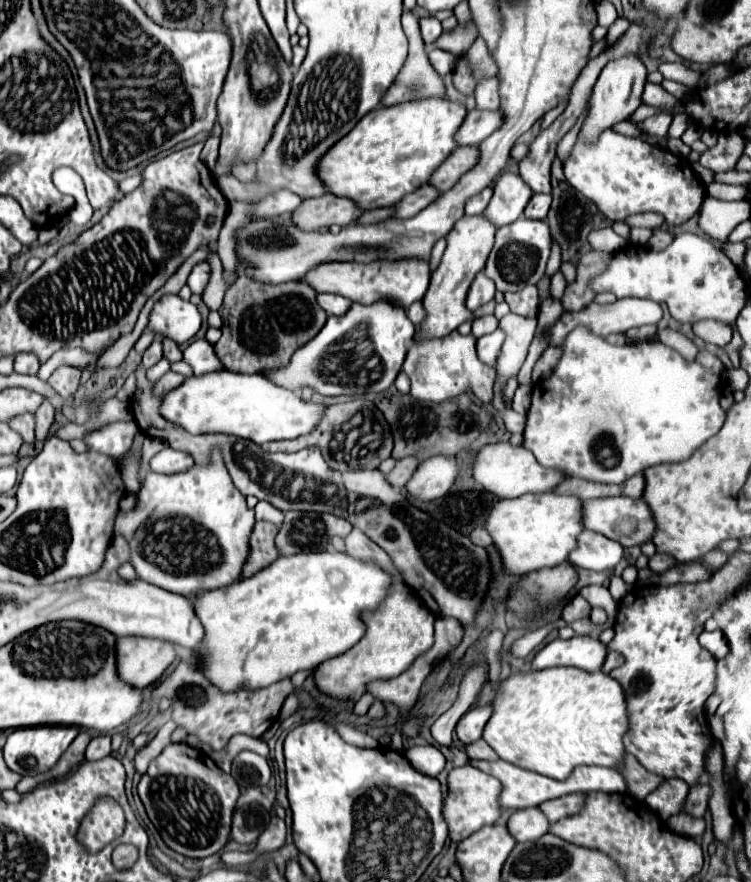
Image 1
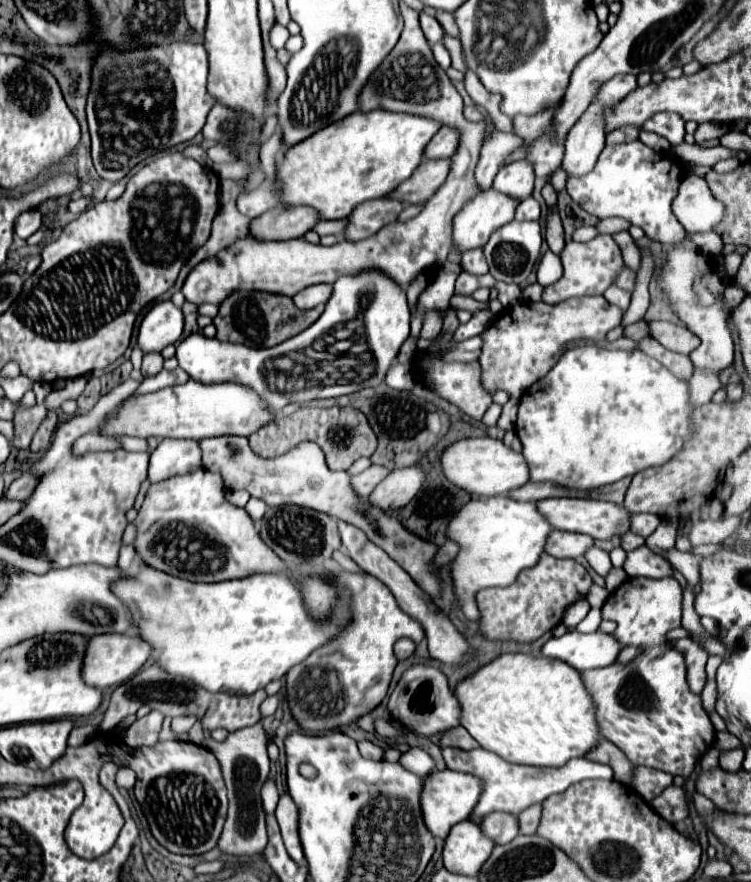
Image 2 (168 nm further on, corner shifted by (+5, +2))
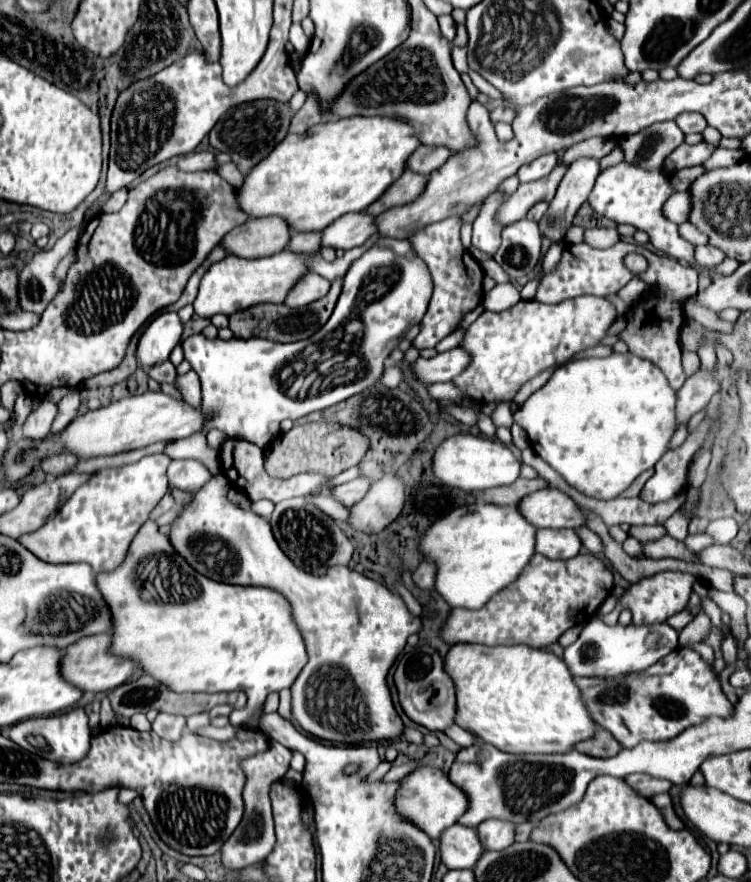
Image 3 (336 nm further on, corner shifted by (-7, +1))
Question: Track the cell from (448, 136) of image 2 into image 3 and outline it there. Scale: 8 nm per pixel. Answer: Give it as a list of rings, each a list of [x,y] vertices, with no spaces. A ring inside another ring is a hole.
[[[418,147],[412,157],[406,161],[406,171],[414,171],[420,175],[430,175],[434,169],[438,169],[448,157],[452,155],[450,149],[444,147]]]

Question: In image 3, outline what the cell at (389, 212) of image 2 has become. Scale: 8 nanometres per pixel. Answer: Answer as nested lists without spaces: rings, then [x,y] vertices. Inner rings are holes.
[[[348,213],[322,229],[320,247],[348,251],[352,247],[360,247],[372,233],[376,233],[374,217],[366,213]]]

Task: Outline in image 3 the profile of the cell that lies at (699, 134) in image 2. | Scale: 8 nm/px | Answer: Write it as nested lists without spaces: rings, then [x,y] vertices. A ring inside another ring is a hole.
[[[706,141],[698,143],[698,145],[686,145],[682,143],[674,153],[670,153],[664,161],[664,173],[672,175],[678,169],[684,167],[692,167],[692,165],[702,165],[702,161],[708,159],[708,155],[714,151],[714,147]]]

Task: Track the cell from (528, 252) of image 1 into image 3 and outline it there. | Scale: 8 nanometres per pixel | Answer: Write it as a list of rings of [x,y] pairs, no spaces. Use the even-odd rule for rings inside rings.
[[[520,219],[502,231],[502,245],[494,261],[510,275],[510,279],[526,277],[532,273],[540,259],[540,229],[538,223]]]

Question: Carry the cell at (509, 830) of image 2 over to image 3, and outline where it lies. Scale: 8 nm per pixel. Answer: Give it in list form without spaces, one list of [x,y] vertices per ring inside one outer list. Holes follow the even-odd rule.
[[[488,819],[478,825],[476,833],[486,851],[500,851],[514,843],[514,825],[506,821]]]

